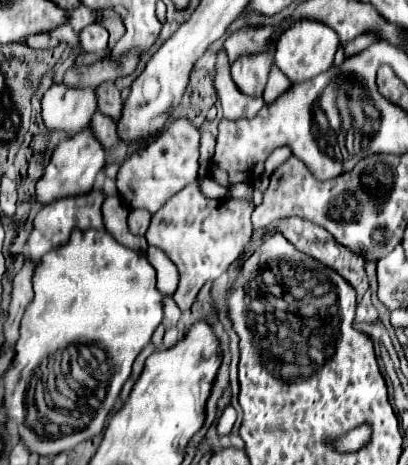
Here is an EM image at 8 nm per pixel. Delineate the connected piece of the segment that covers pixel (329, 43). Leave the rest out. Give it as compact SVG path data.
M299 19L293 25L289 25L287 31L283 31L277 39L277 53L275 53L275 65L293 81L307 81L317 77L319 73L325 73L335 59L335 53L339 49L341 41L339 35L327 27L325 23L311 21L311 19Z

